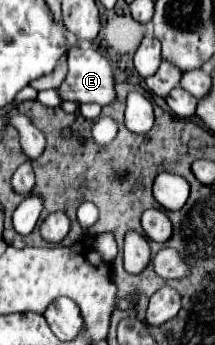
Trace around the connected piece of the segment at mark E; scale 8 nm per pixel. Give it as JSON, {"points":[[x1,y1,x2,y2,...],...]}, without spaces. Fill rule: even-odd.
{"points":[[73,47,67,63,67,79,57,89,65,101,99,105,109,105,115,101,113,67,103,53,91,47]]}

